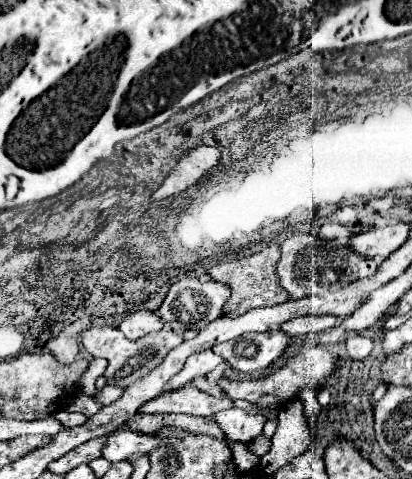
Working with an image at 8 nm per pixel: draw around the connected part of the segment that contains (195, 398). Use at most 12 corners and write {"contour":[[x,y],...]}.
{"contour":[[190,383],[140,407],[140,413],[186,413],[212,417],[234,407]]}

